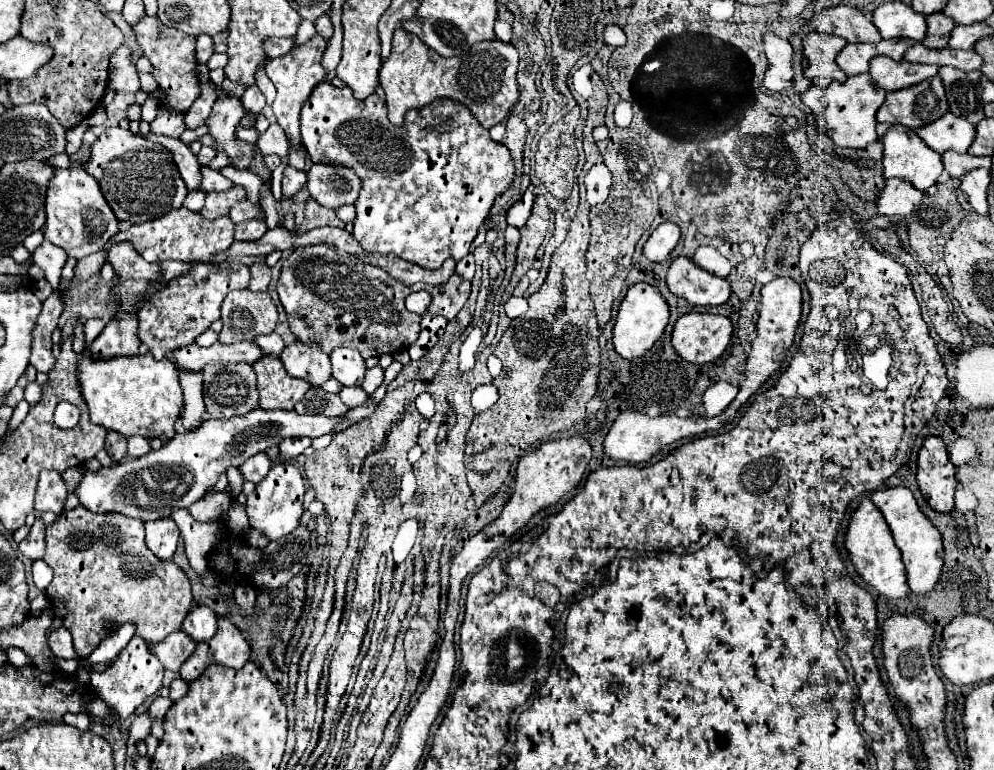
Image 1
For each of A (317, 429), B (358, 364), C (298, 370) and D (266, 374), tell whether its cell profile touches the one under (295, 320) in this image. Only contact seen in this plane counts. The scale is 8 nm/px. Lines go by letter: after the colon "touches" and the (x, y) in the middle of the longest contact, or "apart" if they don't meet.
A: apart
B: touches (351, 347)
C: touches (314, 344)
D: apart

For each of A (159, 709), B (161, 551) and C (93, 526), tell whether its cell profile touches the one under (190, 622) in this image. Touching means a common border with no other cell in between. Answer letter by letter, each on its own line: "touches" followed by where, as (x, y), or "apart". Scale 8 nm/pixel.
A: apart
B: apart
C: touches (185, 616)

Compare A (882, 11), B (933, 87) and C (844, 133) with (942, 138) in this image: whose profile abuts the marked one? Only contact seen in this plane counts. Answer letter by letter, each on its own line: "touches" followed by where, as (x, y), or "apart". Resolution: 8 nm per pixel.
A: apart
B: touches (932, 121)
C: apart

